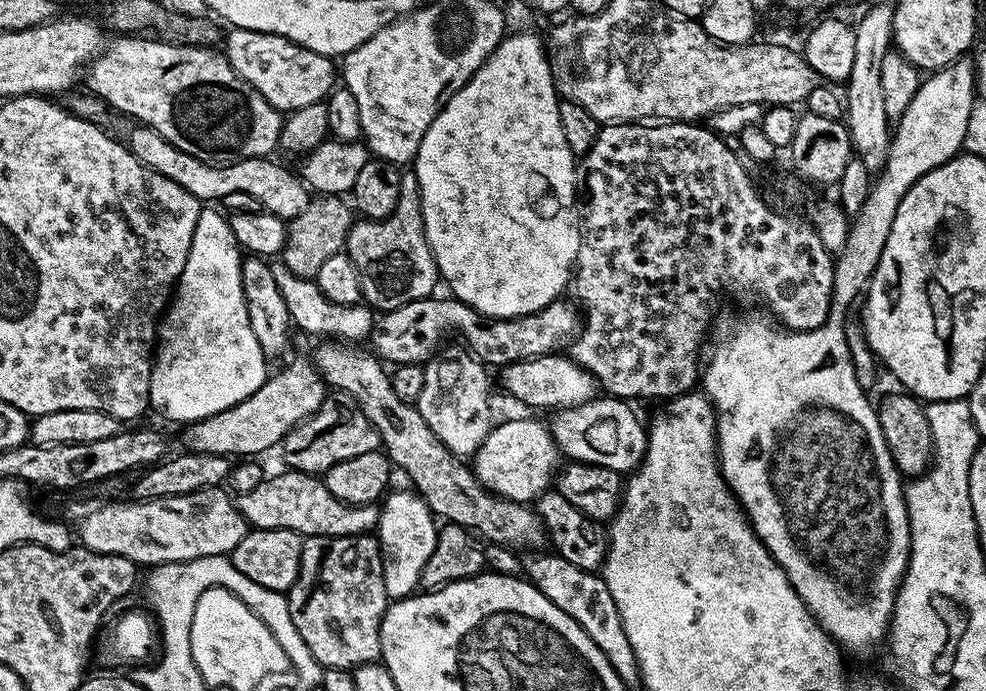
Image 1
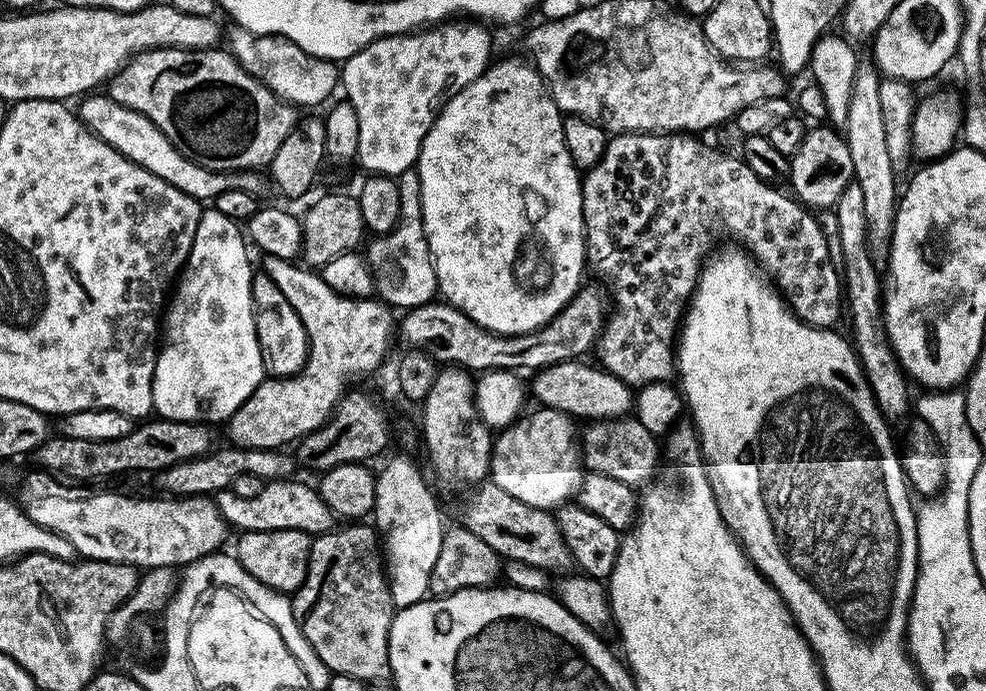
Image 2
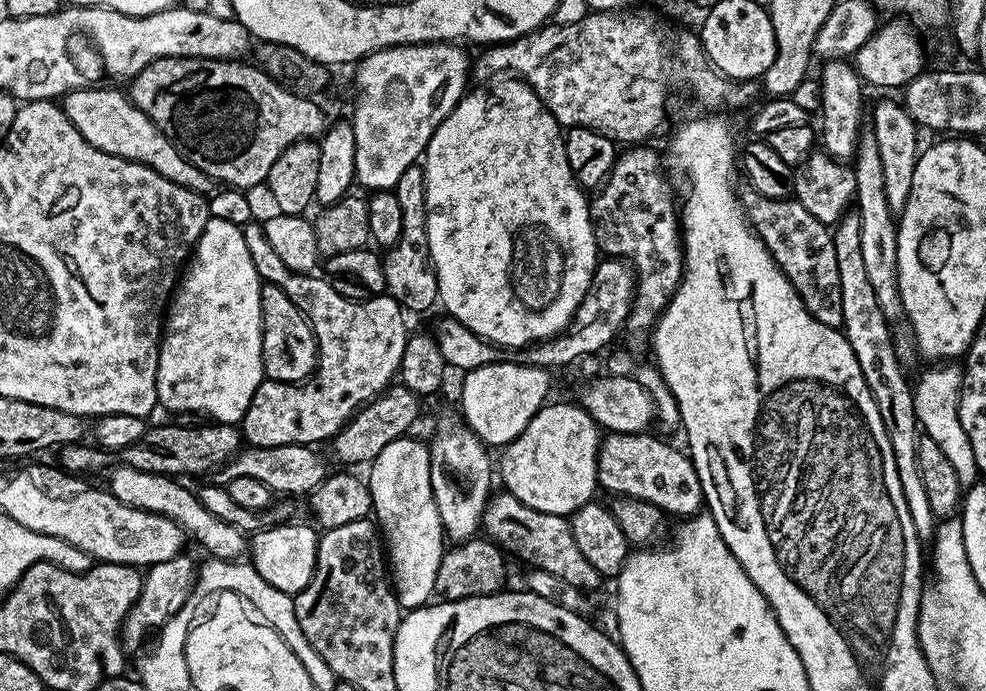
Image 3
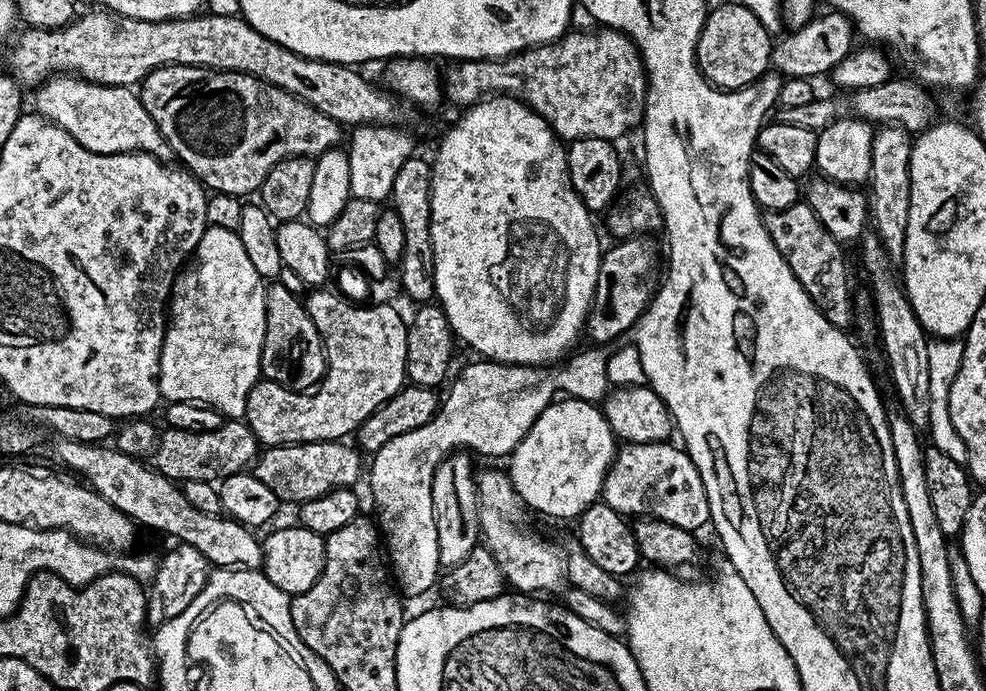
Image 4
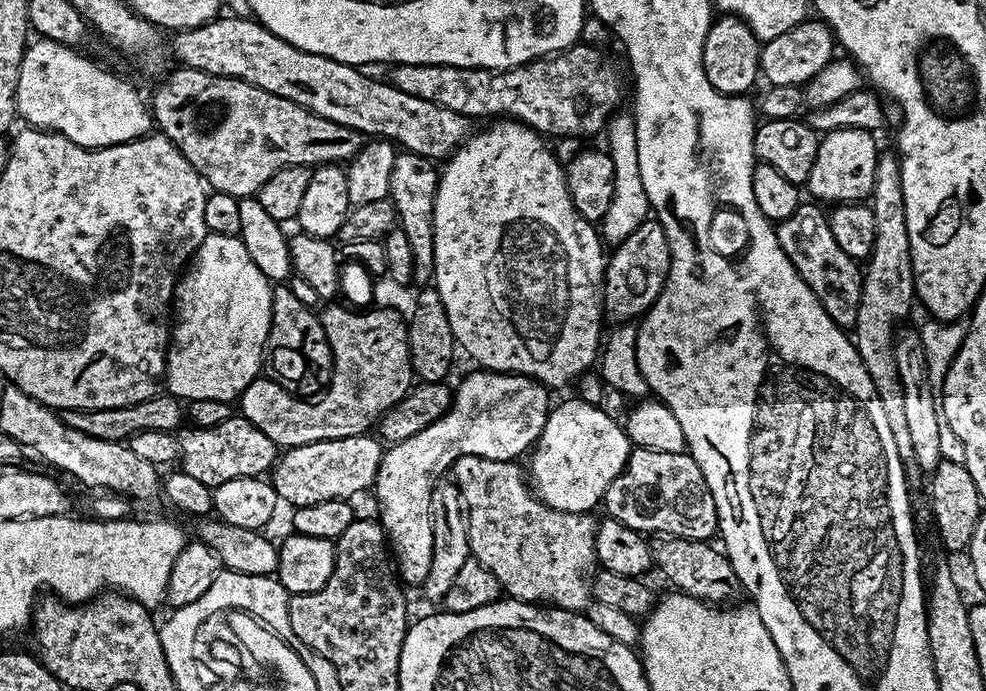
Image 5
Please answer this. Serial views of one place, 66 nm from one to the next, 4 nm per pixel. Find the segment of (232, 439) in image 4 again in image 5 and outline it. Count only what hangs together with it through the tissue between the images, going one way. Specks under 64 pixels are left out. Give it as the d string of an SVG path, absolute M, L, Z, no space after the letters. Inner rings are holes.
M239 414L228 416L217 422L213 428L179 429L180 454L178 457L179 471L198 478L207 488L222 486L222 482L230 482L230 478L263 477L278 459L278 445L266 438L258 426L254 426Z

